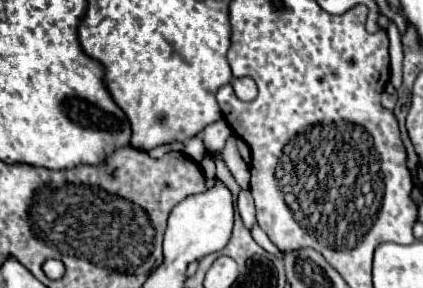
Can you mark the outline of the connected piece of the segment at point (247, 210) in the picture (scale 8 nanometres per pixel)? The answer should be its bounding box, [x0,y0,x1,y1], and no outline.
[236,191,256,229]

